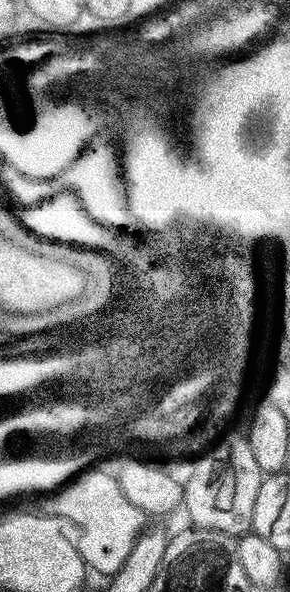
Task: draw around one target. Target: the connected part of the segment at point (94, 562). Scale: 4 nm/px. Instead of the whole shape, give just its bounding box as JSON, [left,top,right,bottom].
[54,471,145,573]

